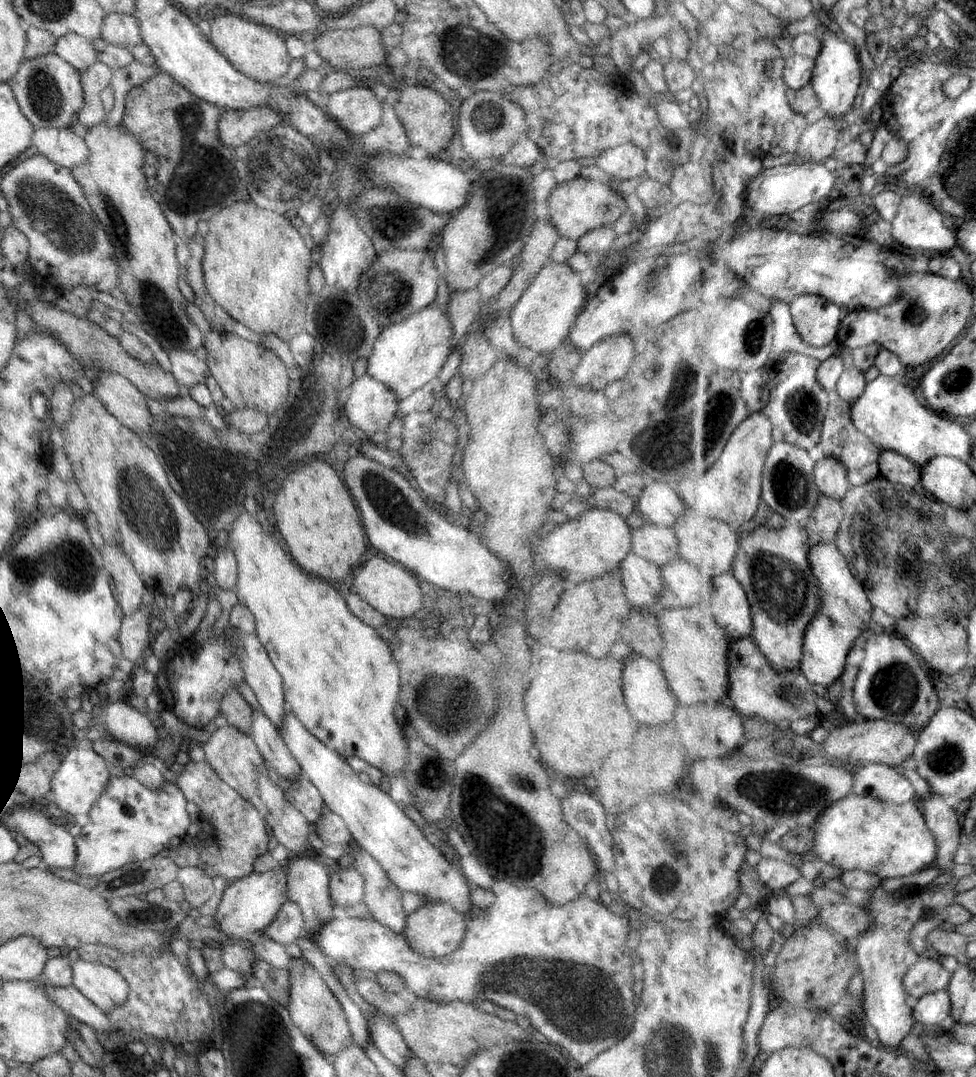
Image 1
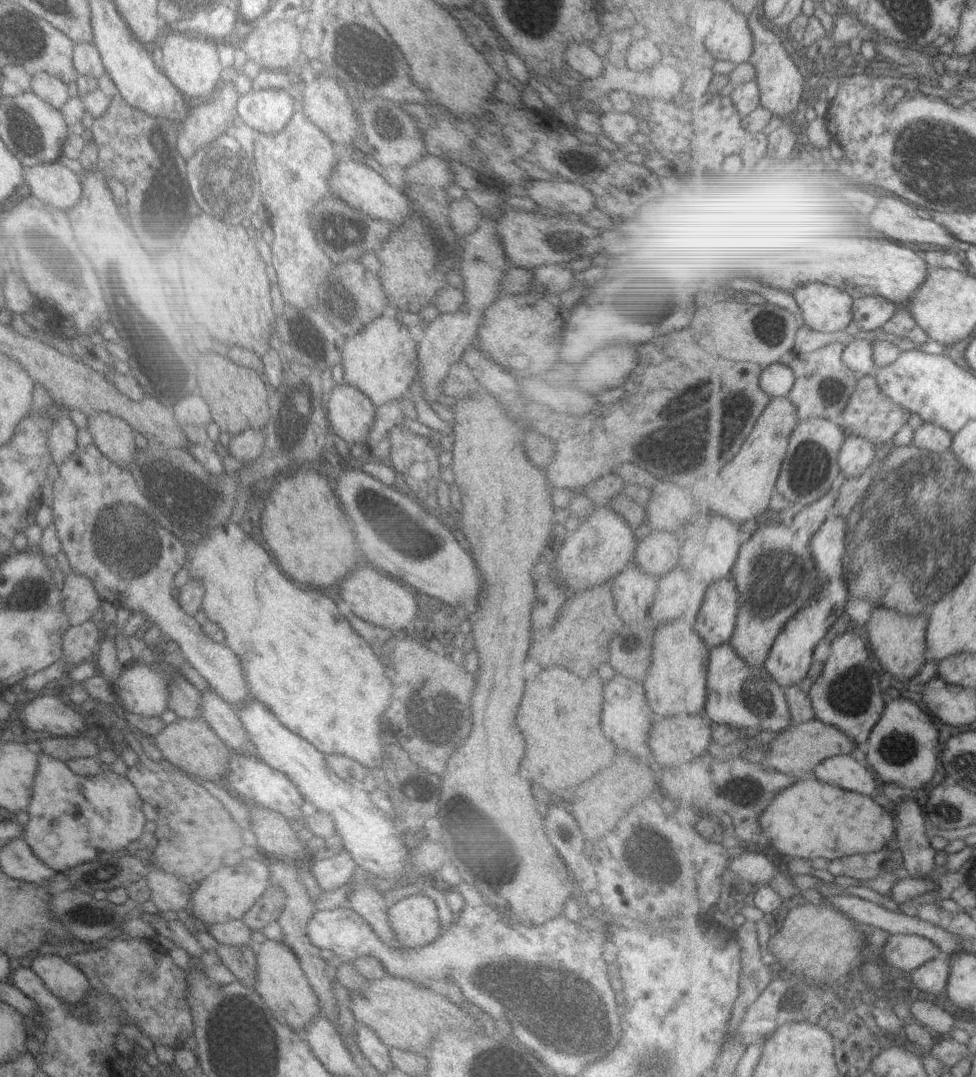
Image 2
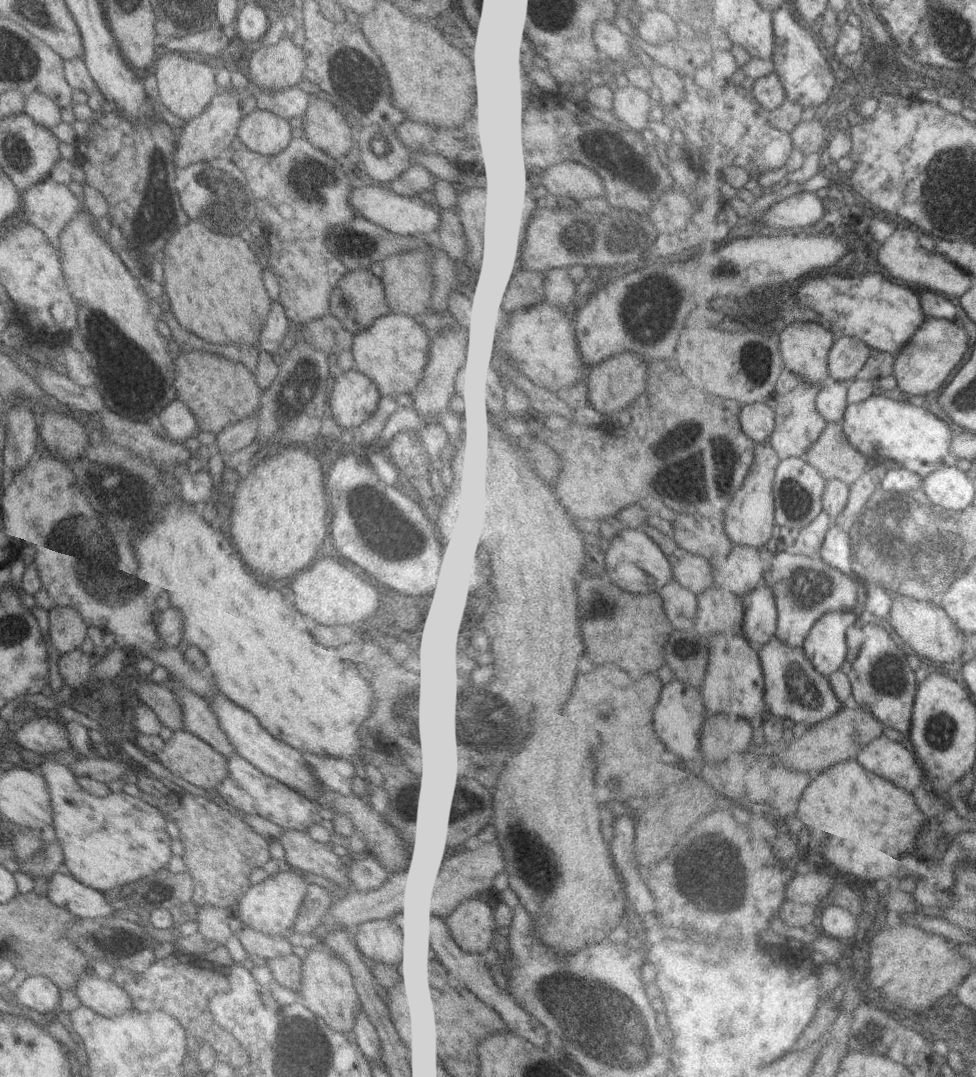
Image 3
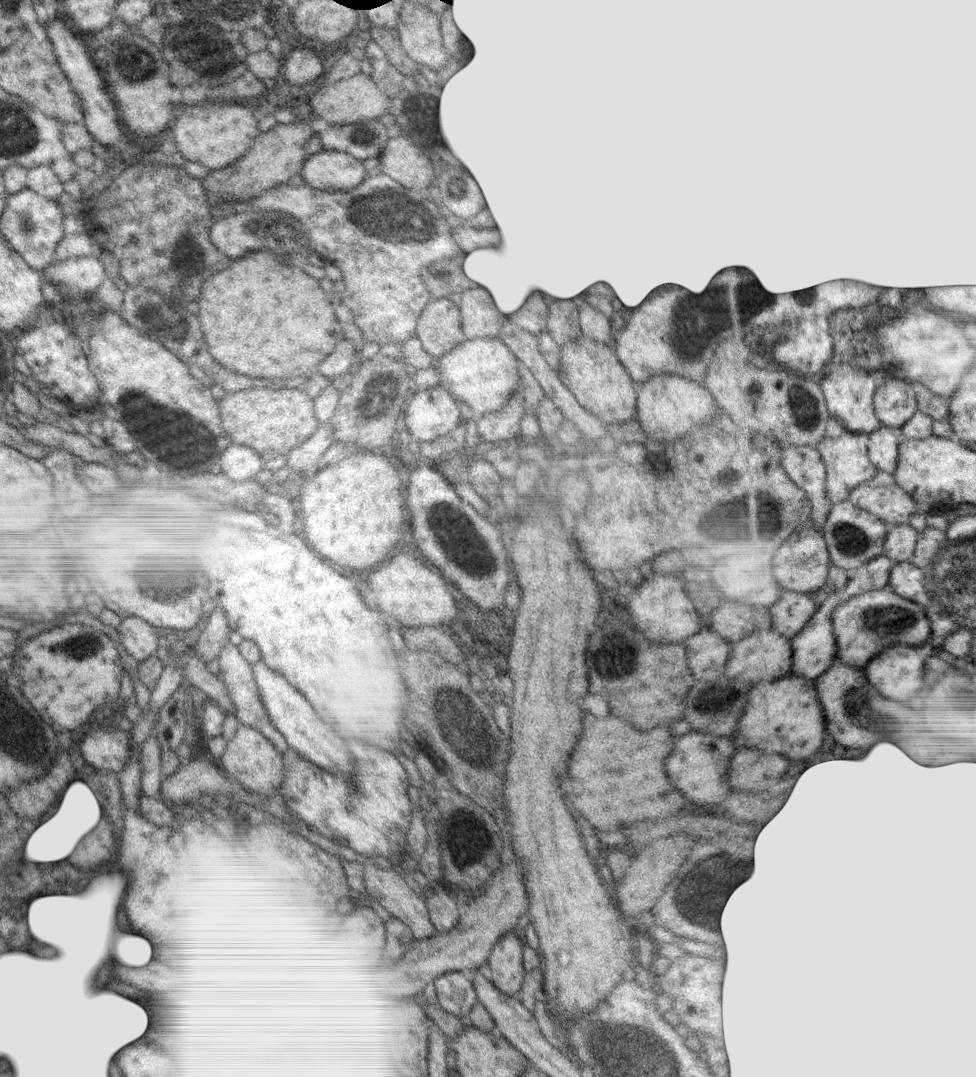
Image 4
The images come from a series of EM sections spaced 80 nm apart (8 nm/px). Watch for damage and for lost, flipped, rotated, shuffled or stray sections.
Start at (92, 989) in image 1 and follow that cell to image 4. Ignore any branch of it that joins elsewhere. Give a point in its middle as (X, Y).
(143, 1065)

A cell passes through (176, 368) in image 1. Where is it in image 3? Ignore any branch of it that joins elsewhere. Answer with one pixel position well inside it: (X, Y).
(179, 426)

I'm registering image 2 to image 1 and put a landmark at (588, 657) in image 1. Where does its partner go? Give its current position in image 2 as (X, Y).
(575, 679)

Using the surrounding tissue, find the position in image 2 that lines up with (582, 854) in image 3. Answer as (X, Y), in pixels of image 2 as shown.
(519, 840)

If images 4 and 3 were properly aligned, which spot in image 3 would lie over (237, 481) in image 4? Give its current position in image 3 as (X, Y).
(173, 449)

